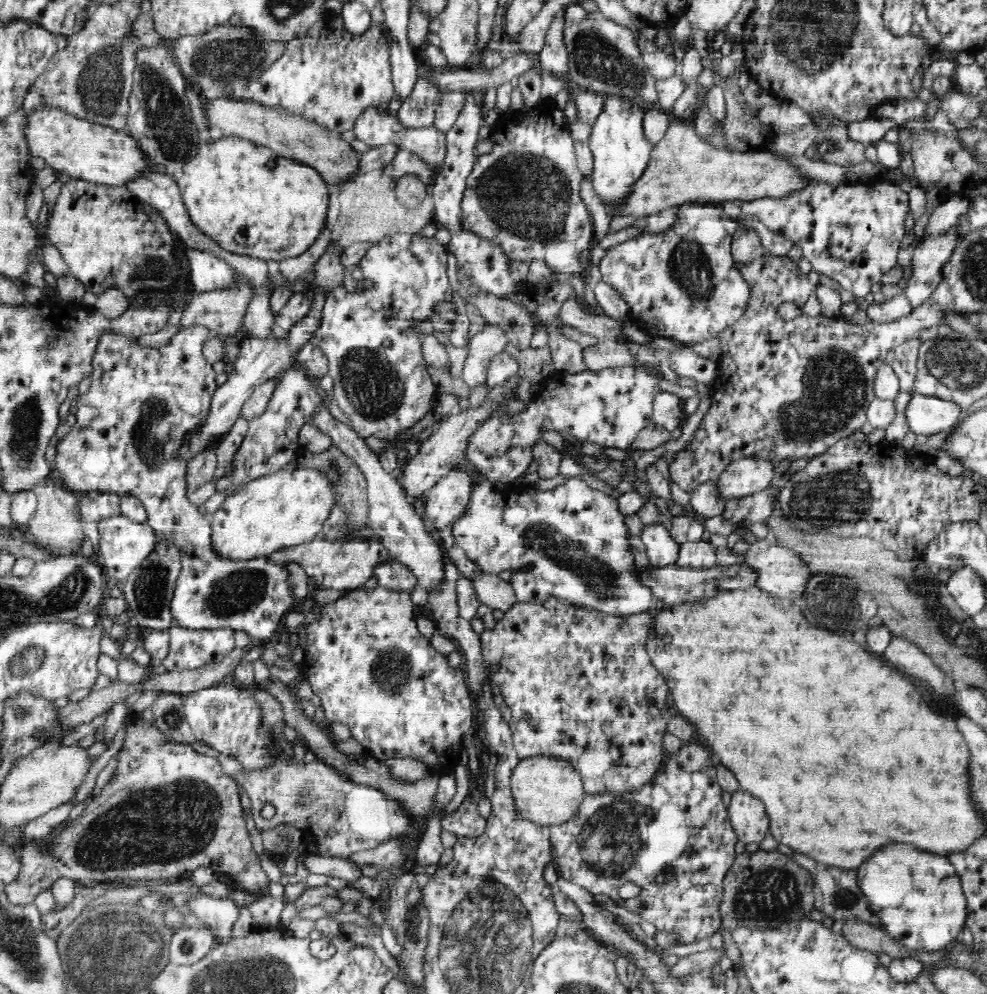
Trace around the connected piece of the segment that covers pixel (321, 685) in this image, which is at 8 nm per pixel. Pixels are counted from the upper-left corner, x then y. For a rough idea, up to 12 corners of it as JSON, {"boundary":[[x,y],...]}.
{"boundary":[[346,590],[306,628],[326,721],[454,776],[476,700],[410,592]]}

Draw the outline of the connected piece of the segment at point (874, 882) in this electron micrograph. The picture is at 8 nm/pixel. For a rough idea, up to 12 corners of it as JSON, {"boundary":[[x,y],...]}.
{"boundary":[[892,844],[857,871],[906,950],[961,942],[968,901],[948,857]]}

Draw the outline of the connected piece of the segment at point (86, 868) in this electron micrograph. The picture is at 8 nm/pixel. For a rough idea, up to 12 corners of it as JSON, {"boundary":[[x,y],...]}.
{"boundary":[[131,715],[115,776],[20,850],[10,904],[58,878],[270,878],[240,788]]}

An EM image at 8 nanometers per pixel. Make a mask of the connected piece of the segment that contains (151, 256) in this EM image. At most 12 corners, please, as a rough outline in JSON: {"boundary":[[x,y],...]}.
{"boundary":[[70,179],[46,240],[94,308],[191,284],[166,217],[126,187]]}

